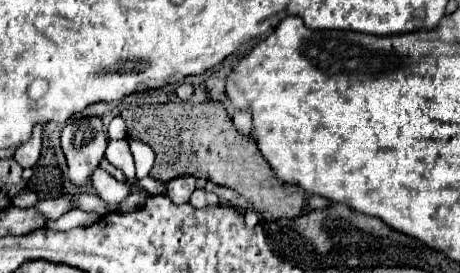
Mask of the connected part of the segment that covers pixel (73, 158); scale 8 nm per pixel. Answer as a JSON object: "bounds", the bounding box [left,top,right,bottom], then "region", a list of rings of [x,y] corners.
{"bounds":[62,118,108,186],"region":[[[82,118],[62,130],[62,152],[68,164],[68,178],[74,186],[84,186],[98,168],[108,146],[102,120]]]}

